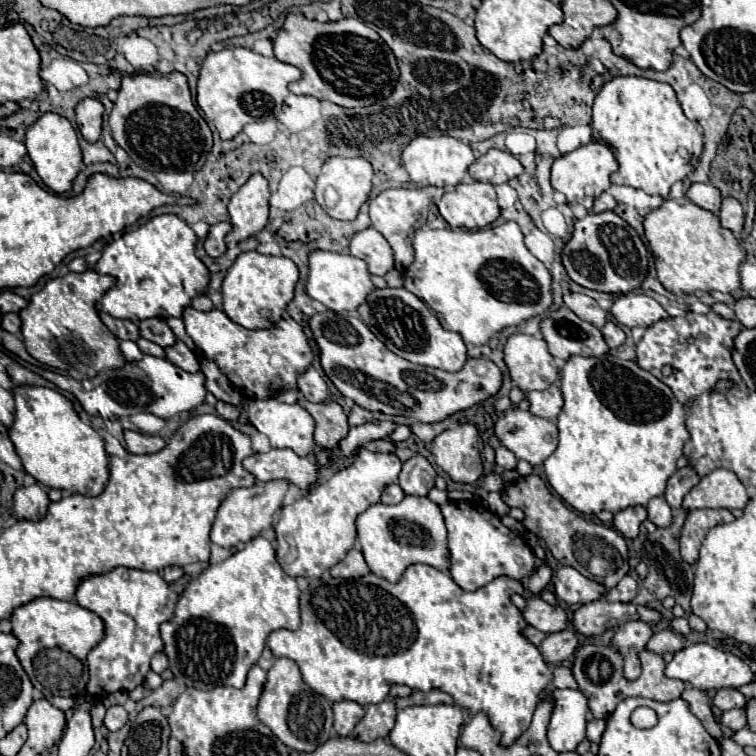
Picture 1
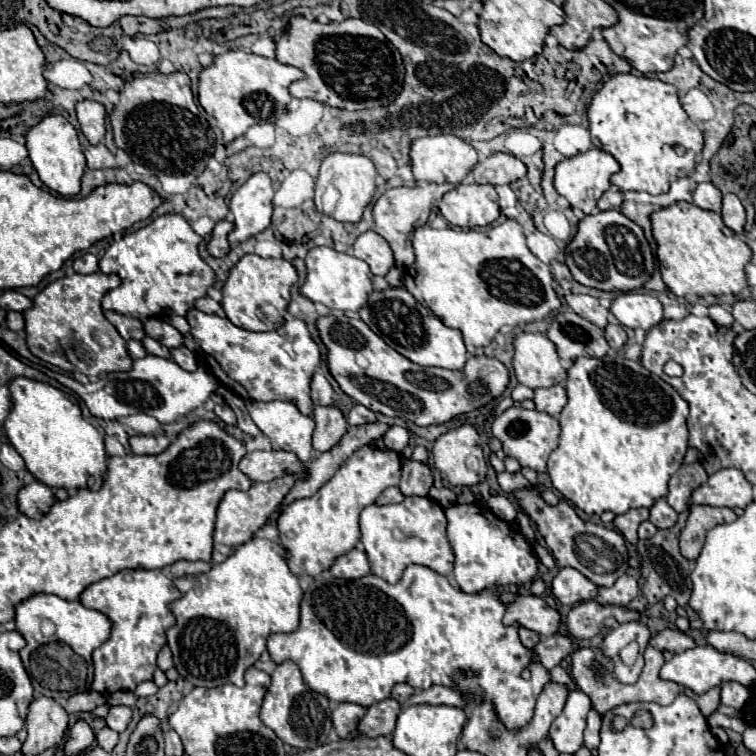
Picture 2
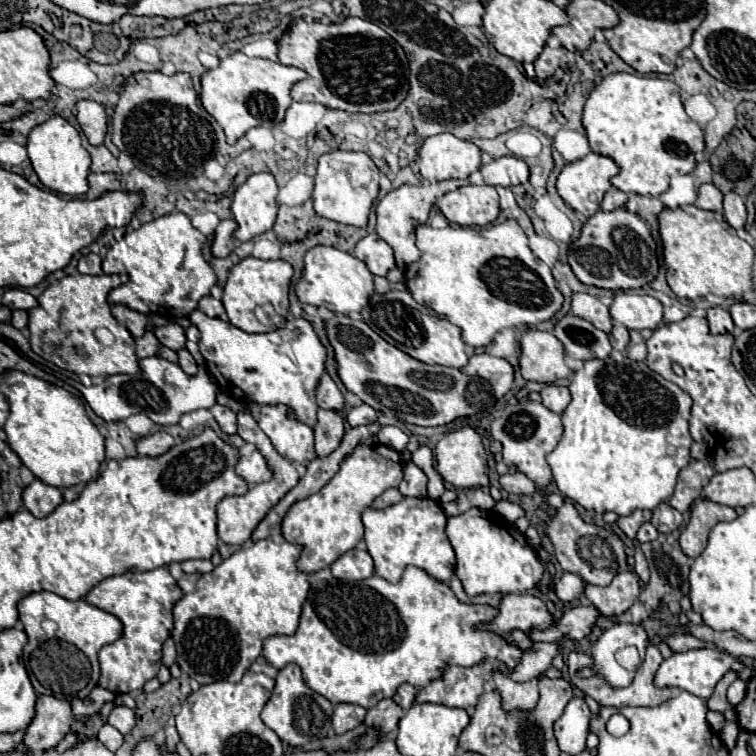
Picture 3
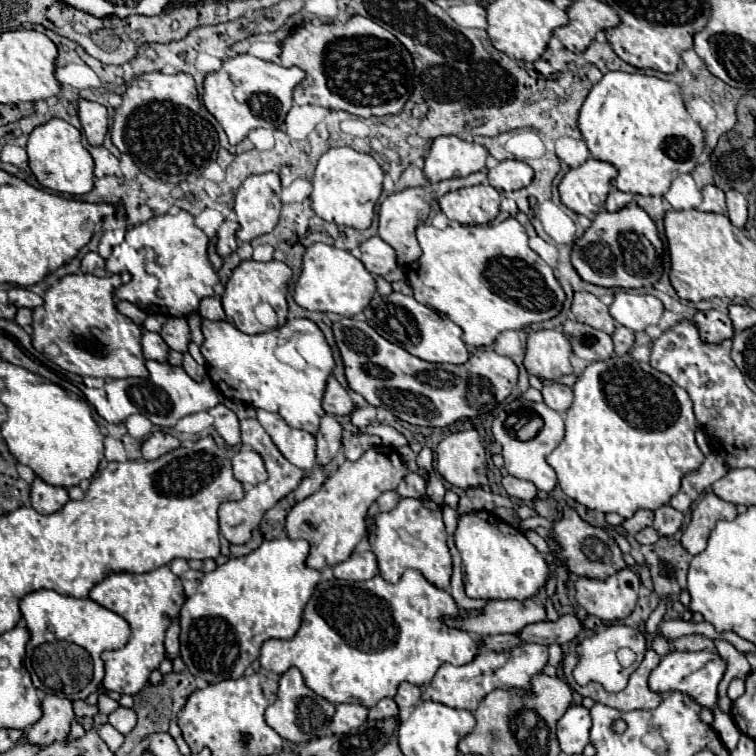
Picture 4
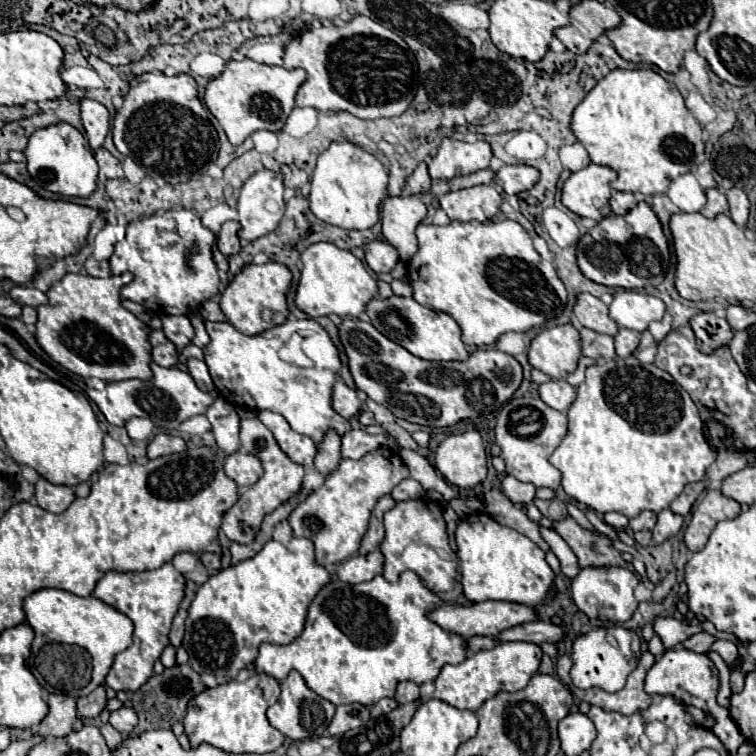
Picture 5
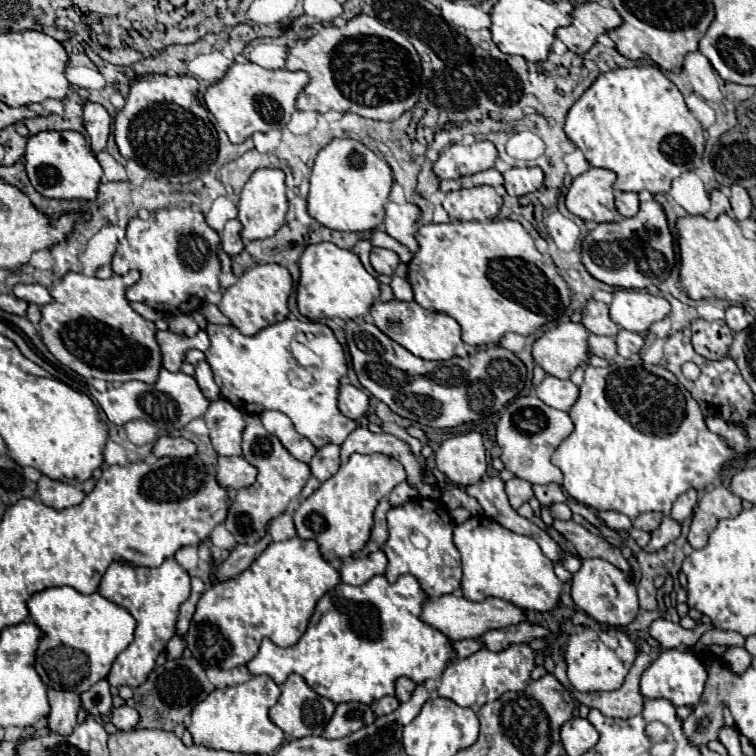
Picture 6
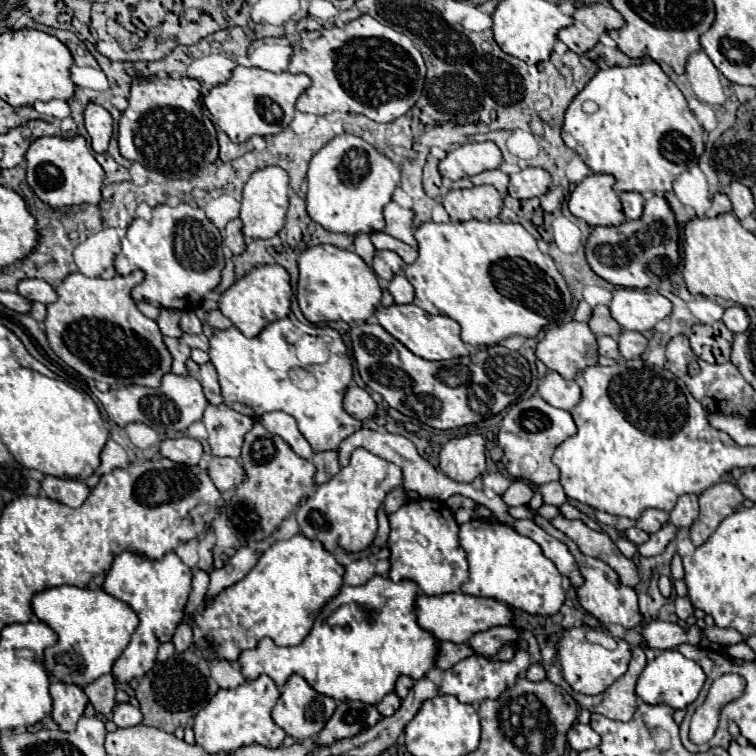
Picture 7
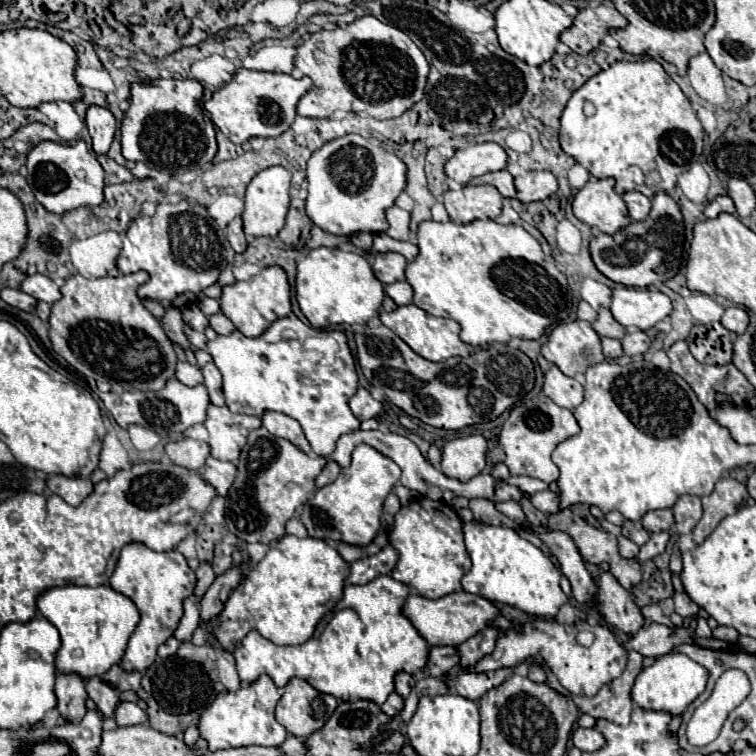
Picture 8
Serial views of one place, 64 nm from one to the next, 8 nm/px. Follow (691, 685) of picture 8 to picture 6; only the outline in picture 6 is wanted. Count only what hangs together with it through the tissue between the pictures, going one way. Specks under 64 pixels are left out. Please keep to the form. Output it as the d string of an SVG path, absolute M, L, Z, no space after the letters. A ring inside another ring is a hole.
M672 648L672 650L662 650L660 656L644 670L640 678L640 692L648 700L666 698L674 706L688 706L700 700L704 684L706 684L706 670L700 658L692 652L682 652L678 648Z

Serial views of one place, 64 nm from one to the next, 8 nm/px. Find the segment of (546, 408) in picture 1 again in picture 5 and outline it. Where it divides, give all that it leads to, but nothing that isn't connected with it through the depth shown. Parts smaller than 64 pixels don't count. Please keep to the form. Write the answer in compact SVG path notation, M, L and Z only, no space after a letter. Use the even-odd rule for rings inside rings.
M548 380L538 386L538 394L540 400L550 408L566 412L576 398L576 388L570 386L566 380Z

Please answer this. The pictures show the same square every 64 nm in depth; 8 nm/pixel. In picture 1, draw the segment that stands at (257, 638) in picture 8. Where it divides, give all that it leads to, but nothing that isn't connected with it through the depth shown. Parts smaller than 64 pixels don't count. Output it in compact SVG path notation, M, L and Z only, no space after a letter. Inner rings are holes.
M426 564L408 566L396 584L374 574L358 580L316 578L300 596L300 628L272 632L268 636L268 648L274 658L294 660L306 684L332 702L352 700L360 706L376 704L388 696L392 684L406 684L422 692L440 688L454 696L460 708L472 714L486 712L492 726L502 734L502 744L508 746L530 726L538 692L548 688L552 680L552 672L538 648L522 636L526 622L510 600L514 592L522 594L522 590L518 580L502 576L476 592L464 592L448 574Z

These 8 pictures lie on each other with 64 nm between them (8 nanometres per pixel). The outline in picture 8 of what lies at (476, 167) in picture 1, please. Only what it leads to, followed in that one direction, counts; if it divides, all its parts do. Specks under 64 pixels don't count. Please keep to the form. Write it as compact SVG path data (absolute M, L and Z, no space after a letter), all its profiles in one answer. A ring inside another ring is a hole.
M528 172L526 176L516 178L516 198L520 202L540 202L558 192L558 180L550 172Z

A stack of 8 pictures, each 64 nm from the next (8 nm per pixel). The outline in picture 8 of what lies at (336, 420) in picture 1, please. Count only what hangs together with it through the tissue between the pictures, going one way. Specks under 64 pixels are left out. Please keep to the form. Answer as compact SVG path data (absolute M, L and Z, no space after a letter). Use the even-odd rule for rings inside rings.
M328 462L328 464L324 466L324 470L322 470L322 472L318 474L318 478L316 478L316 488L322 488L322 486L334 482L334 480L338 478L338 474L340 474L340 466L338 466L336 462Z

